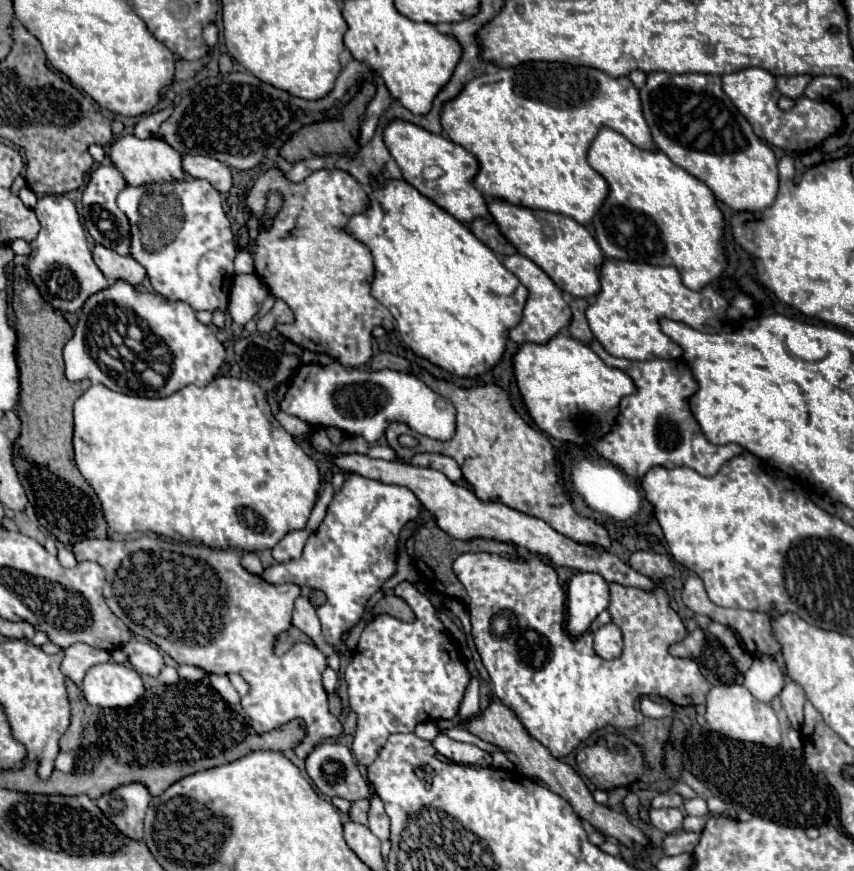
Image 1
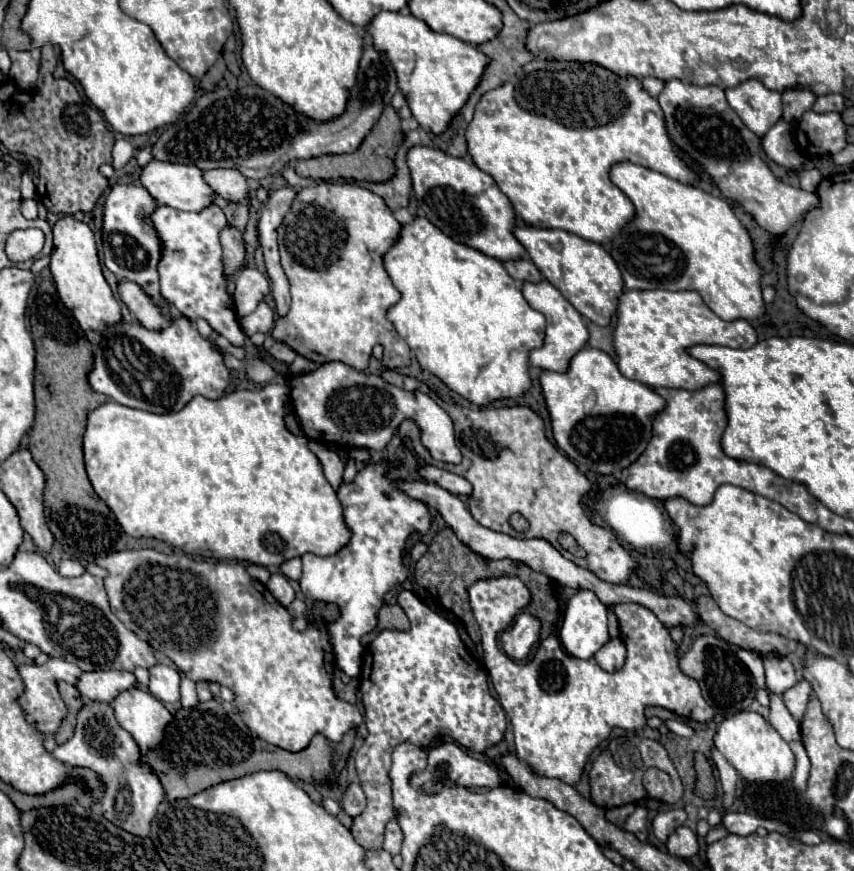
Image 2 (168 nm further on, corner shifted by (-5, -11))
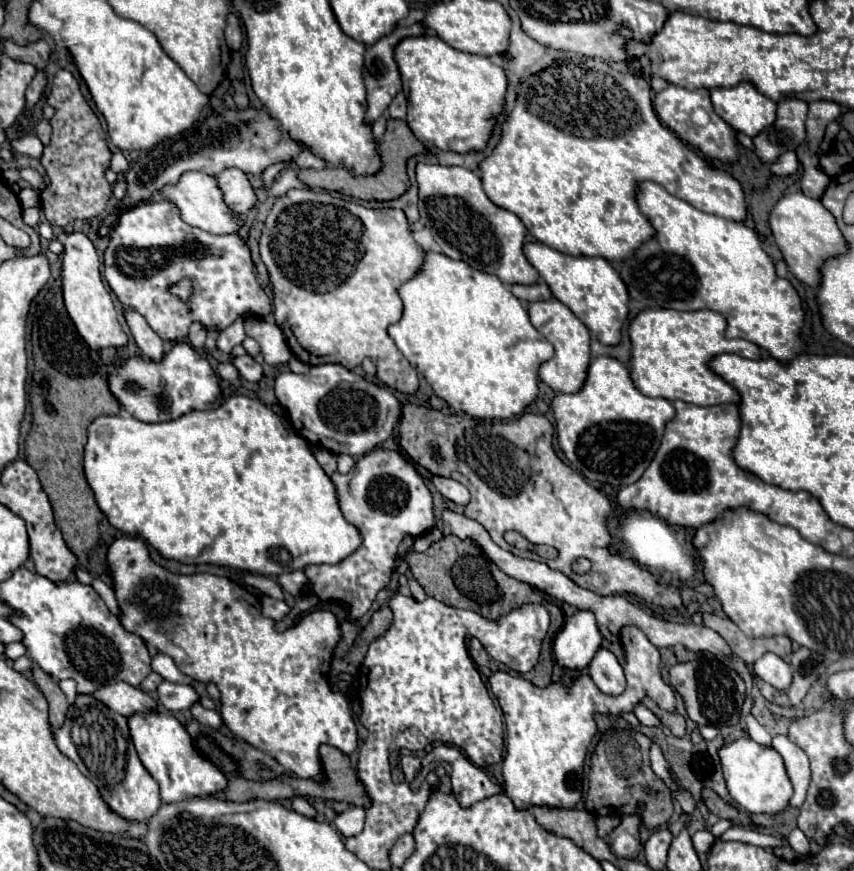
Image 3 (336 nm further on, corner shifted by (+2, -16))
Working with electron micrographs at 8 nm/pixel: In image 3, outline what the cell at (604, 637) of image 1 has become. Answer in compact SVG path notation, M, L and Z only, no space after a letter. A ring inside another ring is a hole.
M599 648L589 664L589 676L595 686L609 696L619 696L625 690L625 674L617 656L605 648Z

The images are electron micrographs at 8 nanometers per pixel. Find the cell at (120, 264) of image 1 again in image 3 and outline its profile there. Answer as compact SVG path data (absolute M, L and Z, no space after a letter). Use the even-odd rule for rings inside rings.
M127 310L127 324L129 330L141 350L141 354L147 360L161 360L161 356L165 356L165 344L163 340L149 328L149 324L145 322L145 318L141 314L137 314L135 310Z

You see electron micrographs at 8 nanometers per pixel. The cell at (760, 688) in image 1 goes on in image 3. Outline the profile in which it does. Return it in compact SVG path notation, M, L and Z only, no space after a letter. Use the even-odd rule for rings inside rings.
M767 652L765 656L761 656L755 662L753 672L777 690L787 690L791 686L791 680L793 680L791 678L791 666L773 652Z

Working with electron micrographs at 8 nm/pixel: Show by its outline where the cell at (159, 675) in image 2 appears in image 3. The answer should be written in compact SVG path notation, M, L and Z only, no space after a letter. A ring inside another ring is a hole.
M163 682L159 686L159 704L171 712L177 710L189 710L193 704L199 702L199 694L193 686L187 684L173 684L173 682Z

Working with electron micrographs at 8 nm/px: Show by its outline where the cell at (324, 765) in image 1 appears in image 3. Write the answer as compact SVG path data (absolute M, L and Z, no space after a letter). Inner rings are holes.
M349 806L335 818L335 826L345 838L357 836L363 830L363 822L365 822L365 810L357 808L357 806Z

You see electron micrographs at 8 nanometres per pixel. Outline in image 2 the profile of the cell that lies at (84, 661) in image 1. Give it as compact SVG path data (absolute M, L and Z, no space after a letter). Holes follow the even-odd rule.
M84 671L76 683L76 689L90 701L112 701L120 691L136 685L136 677L130 671Z

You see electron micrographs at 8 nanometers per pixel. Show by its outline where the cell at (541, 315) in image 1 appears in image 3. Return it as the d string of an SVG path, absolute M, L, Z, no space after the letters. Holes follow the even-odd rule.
M545 300L545 302L533 302L529 304L529 316L533 326L555 346L555 356L541 364L539 378L551 386L555 392L573 394L579 392L587 380L587 368L591 362L591 336L589 328L559 300Z

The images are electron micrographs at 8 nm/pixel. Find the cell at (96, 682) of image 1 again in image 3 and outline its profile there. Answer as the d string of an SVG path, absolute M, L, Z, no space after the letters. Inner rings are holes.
M169 712L159 714L135 714L129 718L129 730L133 744L137 748L139 760L147 772L157 780L161 788L161 802L175 804L183 800L211 798L227 788L225 774L209 760L205 760L197 748L193 748L193 738L183 728L183 724Z

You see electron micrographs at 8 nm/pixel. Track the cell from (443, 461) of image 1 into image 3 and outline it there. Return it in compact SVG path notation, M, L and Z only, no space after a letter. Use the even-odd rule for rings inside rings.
M435 476L435 478L433 478L433 484L435 484L435 488L441 492L441 496L447 498L447 500L451 500L451 502L455 502L455 504L463 504L463 506L469 502L469 490L467 490L461 482L457 482L457 480L453 480L453 478Z

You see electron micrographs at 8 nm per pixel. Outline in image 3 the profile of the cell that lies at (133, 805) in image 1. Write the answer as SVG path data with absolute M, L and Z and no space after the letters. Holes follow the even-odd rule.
M83 694L77 696L77 700L69 706L63 726L55 730L55 742L59 750L71 758L87 778L95 782L109 808L119 816L133 822L145 822L161 806L159 784L145 770L135 752L127 718L113 712L97 698Z

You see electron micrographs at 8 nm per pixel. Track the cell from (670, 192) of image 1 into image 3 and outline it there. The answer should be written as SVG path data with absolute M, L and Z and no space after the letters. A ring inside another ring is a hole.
M653 182L639 184L637 202L641 212L655 226L657 236L645 242L633 258L627 258L617 266L635 302L643 304L645 308L673 308L679 312L695 312L701 308L721 312L727 318L729 338L749 340L765 348L775 360L785 364L793 360L793 356L801 356L807 350L807 344L799 336L801 326L805 322L801 298L787 278L777 276L775 262L763 250L761 240L753 228L715 214L701 212L685 200L671 196L663 186Z

